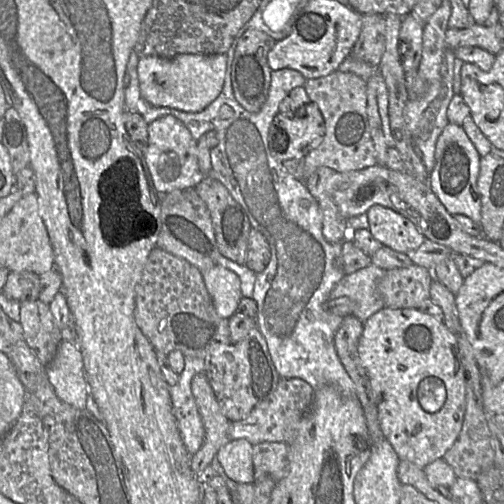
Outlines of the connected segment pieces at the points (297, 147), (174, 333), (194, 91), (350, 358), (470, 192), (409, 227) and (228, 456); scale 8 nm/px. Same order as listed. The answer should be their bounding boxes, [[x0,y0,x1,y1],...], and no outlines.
[[268,103,325,162],[134,248,231,455],[137,54,227,112],[334,315,363,370],[427,123,481,224],[365,206,427,253],[215,438,253,483]]

